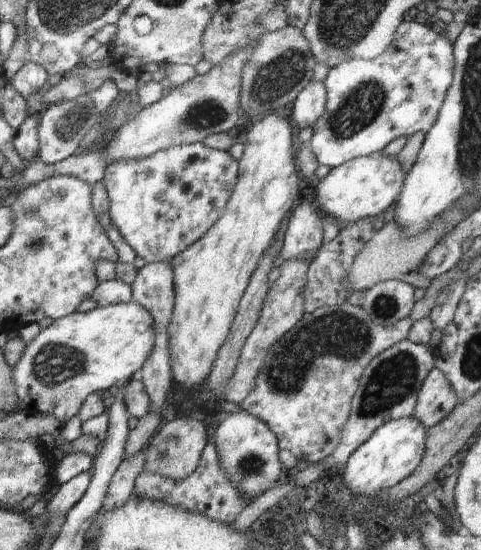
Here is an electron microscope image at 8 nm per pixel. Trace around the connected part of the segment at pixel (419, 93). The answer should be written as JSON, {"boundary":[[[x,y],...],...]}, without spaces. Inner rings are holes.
{"boundary":[[[424,18],[401,22],[391,45],[379,57],[372,60],[349,59],[328,71],[324,81],[325,112],[312,127],[313,137],[307,145],[320,165],[334,168],[350,159],[380,152],[398,137],[408,138],[417,132],[426,134],[435,125],[446,91],[451,87],[453,68],[453,46],[442,33],[436,33],[430,26],[425,25]]]}

